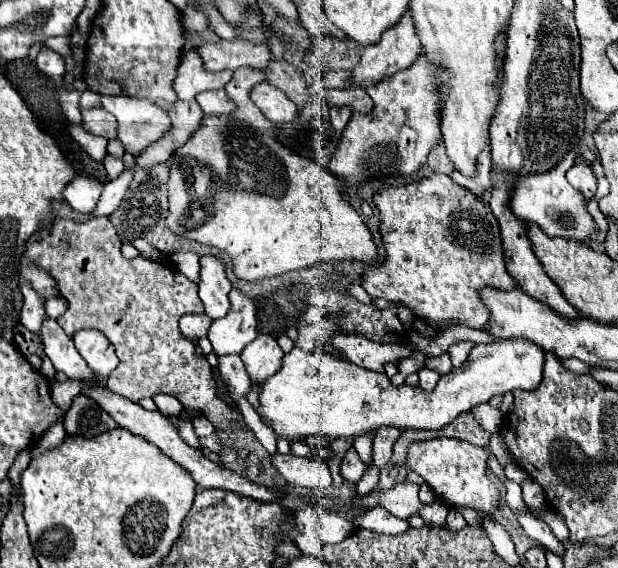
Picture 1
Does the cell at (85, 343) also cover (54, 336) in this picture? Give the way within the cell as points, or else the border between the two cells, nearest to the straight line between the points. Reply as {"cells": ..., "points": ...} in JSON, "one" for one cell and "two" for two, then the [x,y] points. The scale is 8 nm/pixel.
{"cells":"two","points":[[72,337],[78,354],[83,358],[83,361],[86,361],[90,370],[97,376],[97,379]]}

